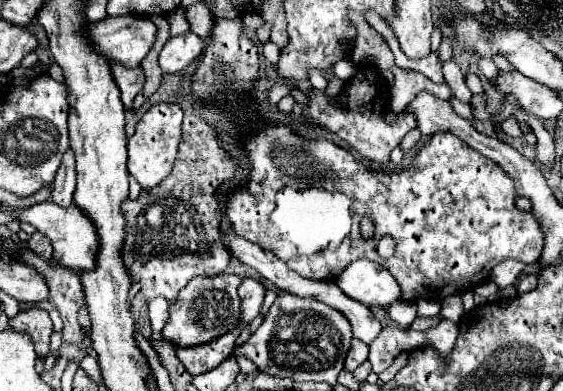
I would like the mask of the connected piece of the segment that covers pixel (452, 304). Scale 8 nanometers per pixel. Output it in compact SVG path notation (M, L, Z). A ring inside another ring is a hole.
M455 294L453 298L447 298L447 300L441 301L440 315L448 320L455 320L459 322L465 315L463 308L463 302L461 302L461 296Z

